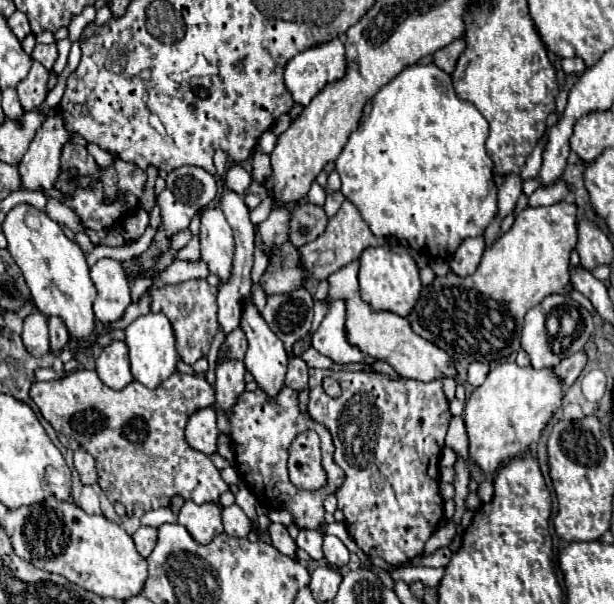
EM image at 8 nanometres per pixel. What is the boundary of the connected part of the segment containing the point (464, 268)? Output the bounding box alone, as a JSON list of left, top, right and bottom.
[449,236,485,276]

